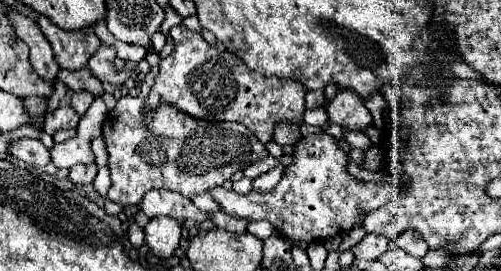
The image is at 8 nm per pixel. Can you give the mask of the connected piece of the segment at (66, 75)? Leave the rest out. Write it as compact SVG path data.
M85 67L85 69L79 69L79 71L65 71L65 69L61 69L57 79L65 81L65 85L67 85L71 91L87 91L87 93L91 93L93 97L103 95L101 81L97 81L87 67Z

